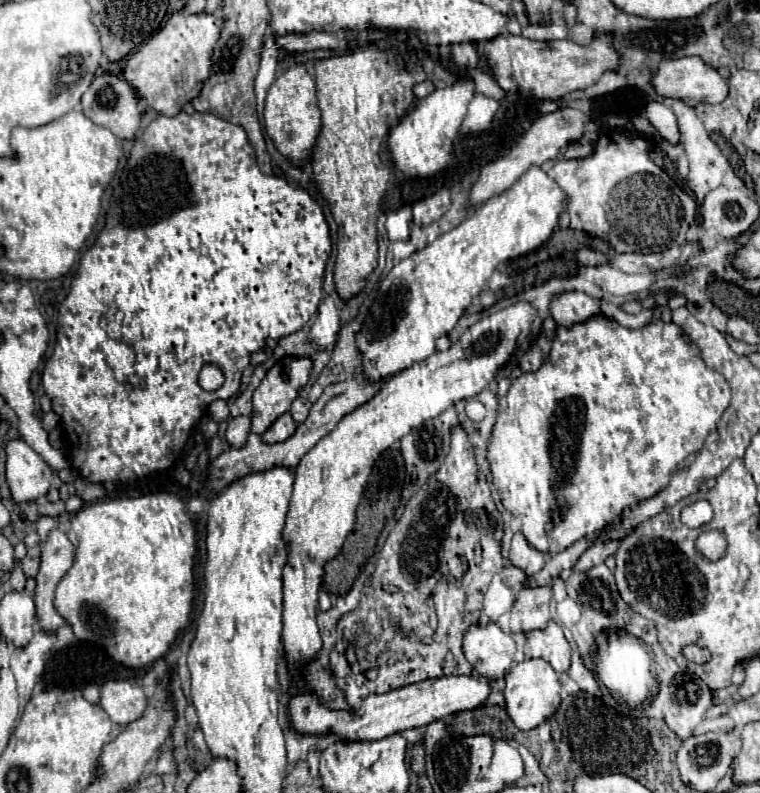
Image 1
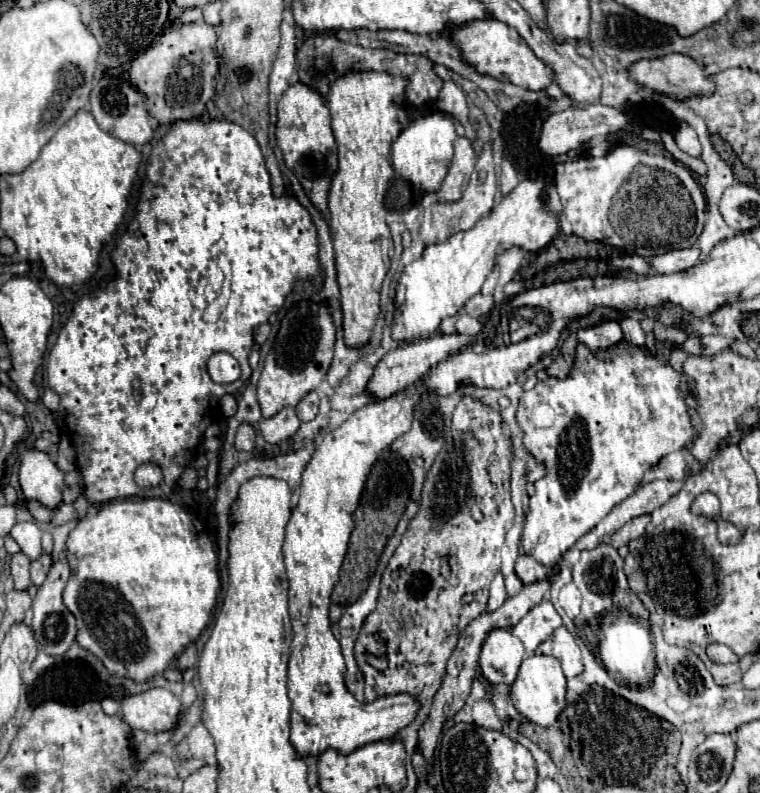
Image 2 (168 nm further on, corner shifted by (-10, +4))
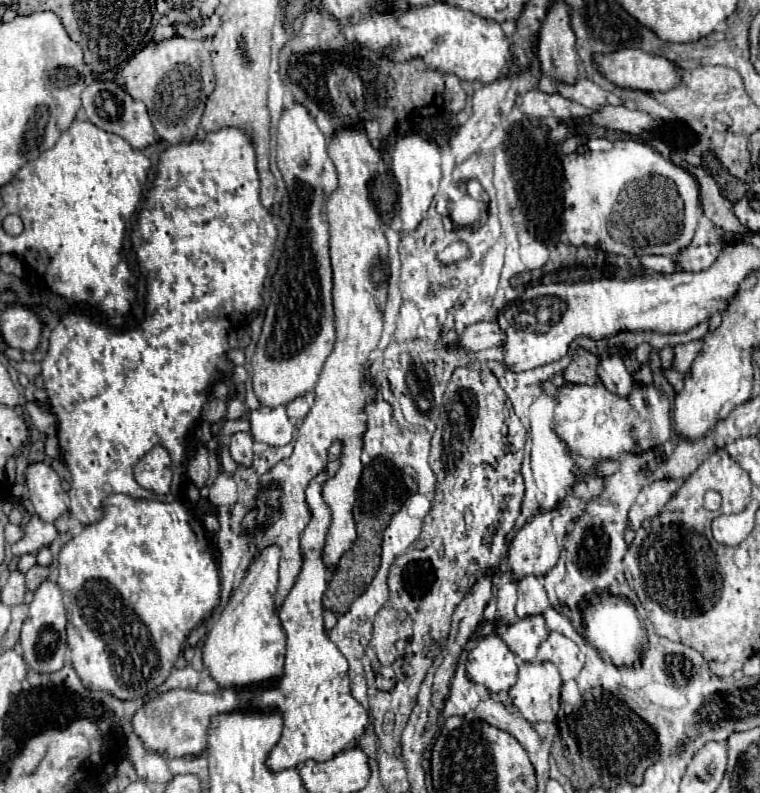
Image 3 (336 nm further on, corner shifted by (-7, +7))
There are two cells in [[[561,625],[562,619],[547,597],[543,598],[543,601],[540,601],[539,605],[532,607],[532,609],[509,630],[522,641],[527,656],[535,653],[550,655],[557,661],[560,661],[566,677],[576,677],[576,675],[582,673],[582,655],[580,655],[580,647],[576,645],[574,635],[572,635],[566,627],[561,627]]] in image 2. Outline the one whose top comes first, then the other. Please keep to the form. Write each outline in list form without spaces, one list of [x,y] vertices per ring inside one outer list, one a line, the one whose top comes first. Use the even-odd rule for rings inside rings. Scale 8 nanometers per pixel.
[[[543,598],[509,630],[522,641],[526,655],[536,653],[538,645],[551,637],[555,629],[560,628],[562,619],[549,598]]]
[[[566,627],[555,629],[551,637],[538,645],[536,653],[550,655],[560,661],[566,677],[576,677],[582,673],[580,647],[576,645],[574,635]]]

